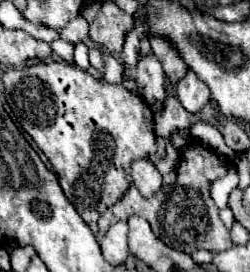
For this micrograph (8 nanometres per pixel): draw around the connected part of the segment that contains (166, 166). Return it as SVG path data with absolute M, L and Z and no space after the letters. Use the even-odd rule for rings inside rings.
M168 140L168 154L166 154L164 160L160 160L160 162L156 164L156 168L158 168L160 174L166 174L166 172L176 170L176 166L178 166L178 152L174 150L174 146L172 146L170 140Z

